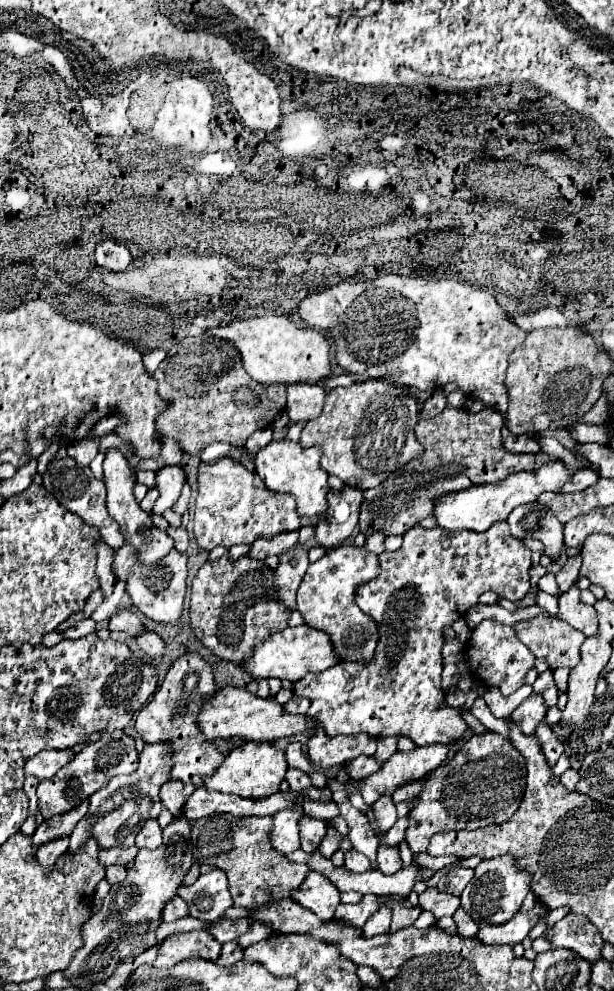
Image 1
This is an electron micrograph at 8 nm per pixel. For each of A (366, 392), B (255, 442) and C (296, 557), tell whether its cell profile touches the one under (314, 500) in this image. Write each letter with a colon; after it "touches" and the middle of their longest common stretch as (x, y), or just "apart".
A: touches (320, 456)
B: touches (262, 447)
C: apart

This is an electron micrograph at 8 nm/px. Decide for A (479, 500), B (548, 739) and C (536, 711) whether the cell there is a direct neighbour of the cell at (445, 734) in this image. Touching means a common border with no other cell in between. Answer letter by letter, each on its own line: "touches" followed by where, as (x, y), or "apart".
A: touches (469, 529)
B: apart
C: apart

